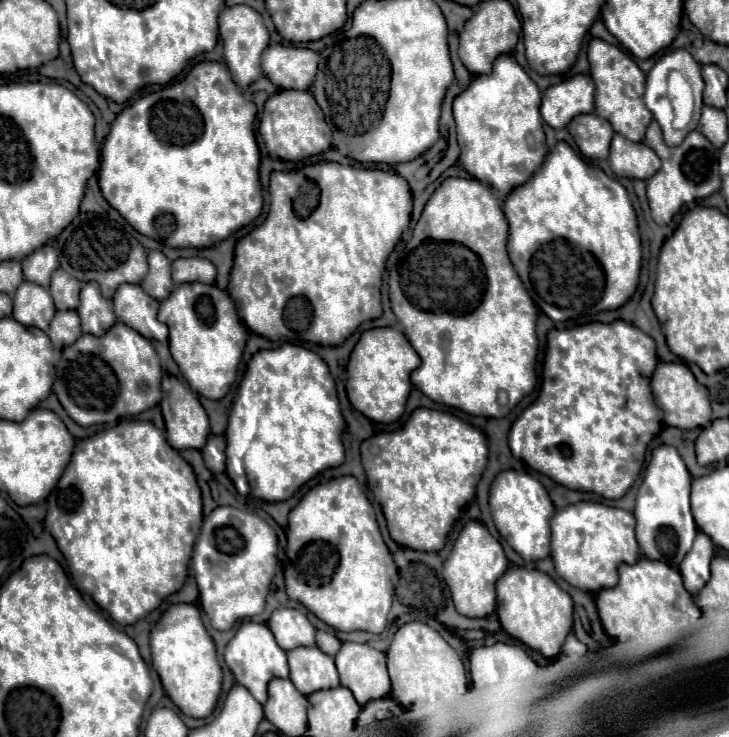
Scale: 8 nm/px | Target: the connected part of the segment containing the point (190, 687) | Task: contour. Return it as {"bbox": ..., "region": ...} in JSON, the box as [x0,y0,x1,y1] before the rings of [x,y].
{"bbox":[151,604,221,718],"region":[[[173,604],[151,630],[151,656],[167,696],[191,718],[207,718],[221,694],[221,666],[215,644],[203,626],[201,612],[195,604]]]}

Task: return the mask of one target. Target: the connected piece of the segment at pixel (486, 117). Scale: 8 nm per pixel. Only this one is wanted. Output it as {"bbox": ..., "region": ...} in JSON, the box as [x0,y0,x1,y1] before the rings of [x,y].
{"bbox":[453,54,547,192],"region":[[[511,54],[499,56],[493,72],[475,78],[453,102],[461,166],[479,182],[499,192],[511,192],[525,184],[543,164],[547,146],[539,114],[541,92]]]}

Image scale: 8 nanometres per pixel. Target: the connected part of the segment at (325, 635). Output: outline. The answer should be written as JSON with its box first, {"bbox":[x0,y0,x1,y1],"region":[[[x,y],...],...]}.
{"bbox":[317,632,341,656],"region":[[[317,632],[317,648],[321,648],[325,654],[329,656],[335,656],[341,648],[341,642],[337,640],[335,634],[329,634],[329,632]]]}

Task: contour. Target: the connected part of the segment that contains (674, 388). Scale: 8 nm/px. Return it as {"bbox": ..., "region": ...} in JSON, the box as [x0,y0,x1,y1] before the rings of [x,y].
{"bbox":[651,362,711,430],"region":[[[659,362],[651,380],[651,390],[655,404],[663,412],[667,426],[677,426],[681,430],[693,430],[711,424],[711,404],[706,387],[697,382],[693,372],[681,362]]]}

